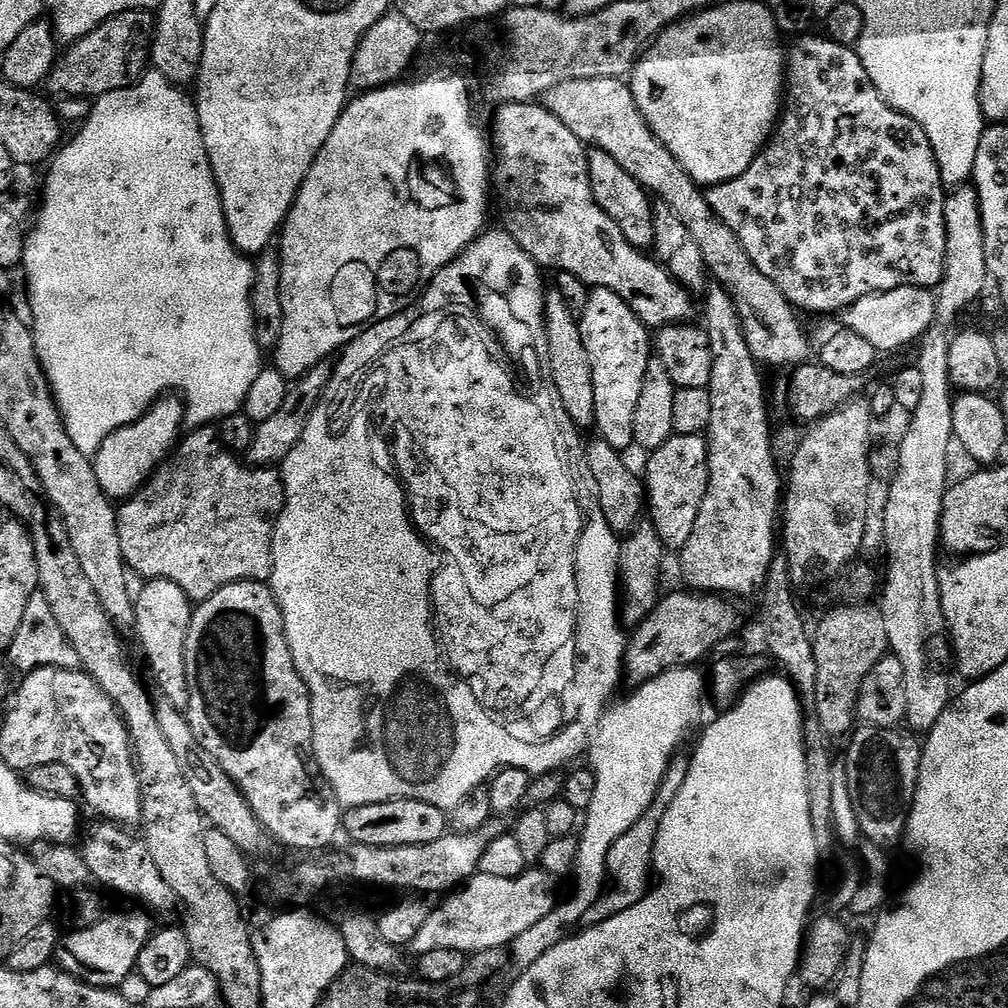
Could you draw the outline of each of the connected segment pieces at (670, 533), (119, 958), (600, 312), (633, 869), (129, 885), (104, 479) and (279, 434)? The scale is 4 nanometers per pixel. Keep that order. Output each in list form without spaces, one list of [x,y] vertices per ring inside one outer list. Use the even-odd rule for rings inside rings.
[[[674,434],[649,456],[652,457],[648,460],[648,480],[646,476],[646,508],[665,549],[679,550],[690,542],[694,522],[698,522],[698,510],[702,510],[702,498],[706,498],[708,442],[703,435]]]
[[[135,911],[124,912],[121,916],[108,914],[94,926],[69,931],[69,936],[65,940],[63,937],[56,949],[55,963],[71,976],[76,976],[81,984],[119,989],[122,978],[136,971],[138,954],[142,954],[142,946],[146,946],[154,931],[153,917],[147,911]]]
[[[605,288],[589,291],[586,310],[579,313],[578,319],[586,354],[590,354],[590,370],[594,374],[595,431],[600,431],[597,432],[599,439],[610,442],[610,446],[631,449],[634,444],[634,410],[638,410],[646,366],[654,356],[650,329],[626,301],[614,294],[614,290]]]
[[[682,752],[673,756],[668,764],[667,772],[655,792],[654,801],[647,807],[642,817],[638,818],[634,826],[626,830],[610,848],[607,855],[608,874],[606,877],[610,885],[580,919],[580,924],[583,927],[601,924],[606,918],[612,918],[623,910],[636,906],[647,895],[652,874],[653,846],[657,840],[658,830],[661,828],[661,820],[665,817],[665,812],[670,808],[671,802],[677,798],[679,790],[682,790],[682,785],[686,782],[686,776],[689,774],[690,764],[691,759],[686,754],[684,756]],[[612,883],[614,884],[612,885]]]
[[[96,822],[84,840],[82,855],[86,866],[90,866],[93,879],[105,884],[132,900],[137,900],[141,909],[149,913],[172,912],[178,908],[174,890],[170,890],[166,878],[158,871],[154,858],[150,858],[150,850],[139,835],[131,836],[127,827],[111,822]]]
[[[165,395],[149,408],[145,416],[138,418],[138,422],[134,422],[122,430],[114,430],[114,434],[110,434],[110,438],[106,438],[106,442],[102,442],[102,446],[96,451],[96,455],[92,460],[92,465],[94,466],[94,474],[98,474],[98,486],[102,486],[102,490],[108,495],[109,500],[123,502],[129,496],[136,495],[147,484],[153,472],[168,459],[181,439],[182,431],[180,432],[180,428],[185,427],[185,407],[186,405],[179,395]]]
[[[325,362],[311,368],[305,376],[295,377],[291,381],[282,408],[272,418],[257,423],[253,434],[253,441],[246,451],[246,460],[249,465],[258,468],[271,468],[283,465],[285,458],[298,446],[302,434],[308,431],[308,423],[326,390],[332,377],[333,365]]]

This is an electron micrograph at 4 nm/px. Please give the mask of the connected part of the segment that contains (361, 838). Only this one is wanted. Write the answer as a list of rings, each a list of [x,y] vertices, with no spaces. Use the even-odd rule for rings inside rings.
[[[391,800],[374,802],[370,806],[349,808],[343,813],[342,828],[348,832],[348,840],[366,846],[418,846],[422,842],[434,842],[449,831],[450,820],[445,809],[430,806],[421,800]]]

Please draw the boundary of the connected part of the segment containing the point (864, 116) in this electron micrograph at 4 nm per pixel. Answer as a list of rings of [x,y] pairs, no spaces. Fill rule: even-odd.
[[[805,34],[795,41],[796,44],[786,52],[786,95],[782,100],[782,111],[779,121],[765,143],[761,153],[745,172],[738,178],[727,180],[721,184],[711,185],[706,195],[708,205],[714,214],[742,242],[746,254],[782,290],[782,294],[797,310],[805,308],[808,312],[836,312],[843,313],[854,302],[866,298],[870,294],[889,292],[899,288],[931,288],[939,285],[944,277],[944,263],[946,262],[946,218],[944,217],[944,202],[946,189],[938,162],[934,158],[934,150],[930,146],[930,138],[926,138],[926,130],[914,122],[897,108],[892,108],[878,94],[874,82],[870,82],[870,74],[866,74],[866,66],[862,66],[860,53],[855,47],[839,44],[829,40],[827,35]]]

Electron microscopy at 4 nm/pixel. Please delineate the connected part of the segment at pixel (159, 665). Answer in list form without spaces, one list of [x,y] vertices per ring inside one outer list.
[[[149,580],[134,607],[136,610],[136,631],[134,636],[135,639],[140,639],[140,648],[144,651],[153,672],[156,674],[156,682],[162,690],[161,695],[169,700],[175,708],[187,709],[190,702],[190,682],[186,674],[186,638],[188,637],[194,611],[193,600],[188,597],[186,590],[182,590],[182,586],[178,586],[178,582]]]

